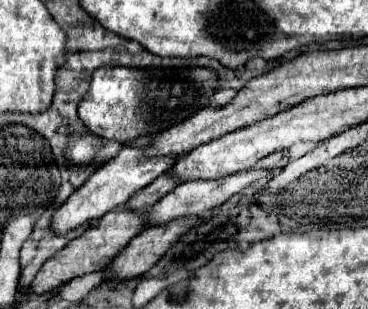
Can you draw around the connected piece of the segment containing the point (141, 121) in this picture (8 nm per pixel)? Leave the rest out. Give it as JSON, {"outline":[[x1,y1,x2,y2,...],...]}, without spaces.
{"outline":[[105,66,93,74,89,92,79,102,79,118,85,126,107,140,129,142,147,132,163,132,179,124,199,110,213,88,217,74,209,68,183,66,183,68,125,68]]}

